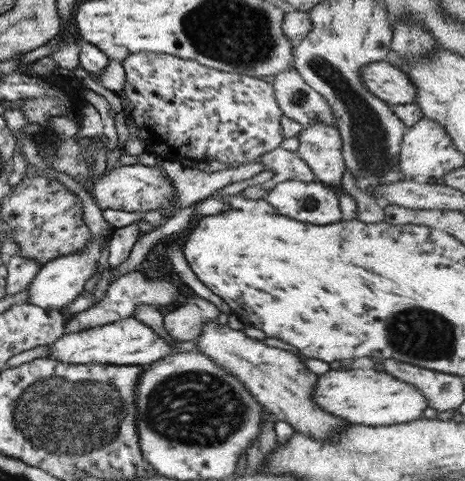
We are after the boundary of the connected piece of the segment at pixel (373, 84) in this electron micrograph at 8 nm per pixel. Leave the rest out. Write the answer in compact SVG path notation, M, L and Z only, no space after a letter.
M387 59L363 66L359 79L369 93L388 105L409 104L415 100L415 87L407 73Z

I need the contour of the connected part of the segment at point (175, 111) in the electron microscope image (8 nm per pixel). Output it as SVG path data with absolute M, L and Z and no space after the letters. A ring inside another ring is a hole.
M150 52L131 53L120 62L125 82L117 95L126 118L137 128L145 152L163 160L221 162L225 166L251 163L273 150L284 139L279 126L281 110L275 103L268 79L221 72L205 67L195 60L183 60L168 54Z

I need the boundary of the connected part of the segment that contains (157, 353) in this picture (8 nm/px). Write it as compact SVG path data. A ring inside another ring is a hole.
M132 316L121 318L112 323L107 323L97 327L85 328L75 333L65 332L51 344L50 353L46 357L51 357L63 363L103 363L114 365L147 365L154 363L155 360L161 360L165 356L173 354L173 342L164 340L145 326L143 323L135 320Z

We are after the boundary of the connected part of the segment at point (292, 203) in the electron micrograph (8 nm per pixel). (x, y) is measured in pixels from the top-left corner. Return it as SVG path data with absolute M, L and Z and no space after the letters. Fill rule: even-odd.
M317 180L277 183L266 194L265 199L279 214L299 222L331 224L342 220L335 192Z

